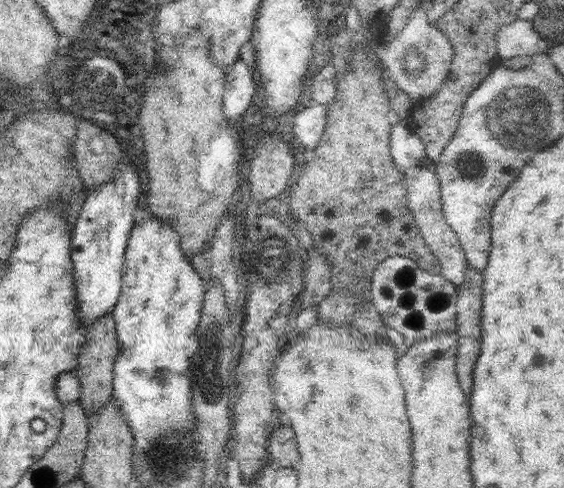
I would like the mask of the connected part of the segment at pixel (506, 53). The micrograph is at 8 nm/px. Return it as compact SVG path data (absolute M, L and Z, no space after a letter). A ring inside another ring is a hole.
M517 18L517 20L503 25L497 33L499 62L504 62L519 55L535 56L535 53L548 49L548 44L539 36L532 20Z

